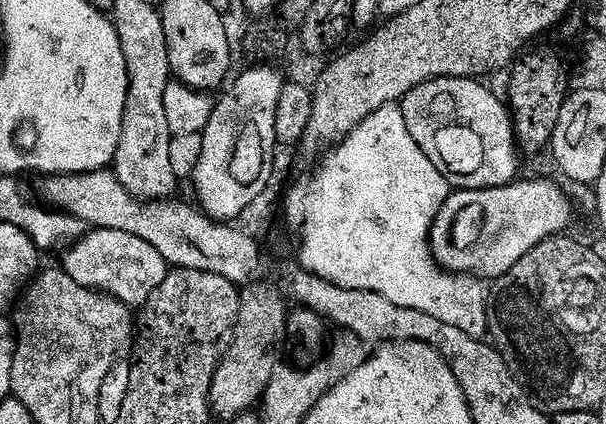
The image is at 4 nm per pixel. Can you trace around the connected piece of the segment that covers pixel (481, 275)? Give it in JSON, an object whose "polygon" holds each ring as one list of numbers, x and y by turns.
{"polygon":[[515,180,512,185,495,189,459,189,451,192,450,197,442,202,438,218,430,229,430,252,434,260,448,273,466,274,479,279,497,279,512,271,532,247,544,243,549,237,565,234,574,217,575,206,564,192,561,184,553,185,550,181]]}

